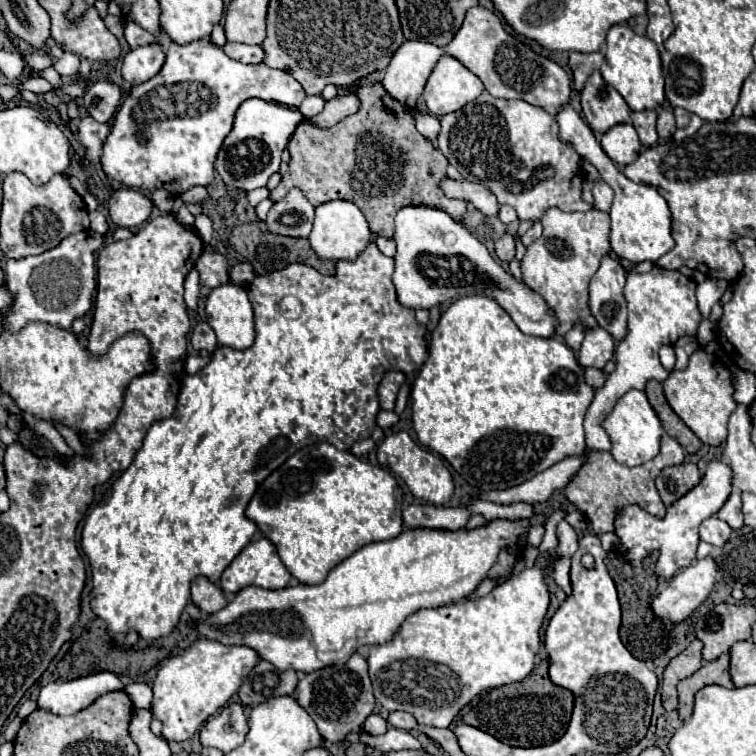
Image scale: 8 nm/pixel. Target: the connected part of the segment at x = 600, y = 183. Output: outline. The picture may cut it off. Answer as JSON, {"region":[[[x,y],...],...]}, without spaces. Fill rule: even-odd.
{"region":[[[596,180],[592,186],[592,194],[594,194],[594,208],[608,212],[614,198],[614,190],[610,188],[610,184],[604,180]]]}

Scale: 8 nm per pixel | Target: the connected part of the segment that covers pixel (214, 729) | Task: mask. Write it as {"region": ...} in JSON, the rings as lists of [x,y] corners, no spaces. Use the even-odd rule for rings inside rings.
{"region":[[[240,704],[226,706],[220,714],[206,720],[200,728],[202,746],[214,746],[222,752],[238,748],[248,734],[248,718]]]}

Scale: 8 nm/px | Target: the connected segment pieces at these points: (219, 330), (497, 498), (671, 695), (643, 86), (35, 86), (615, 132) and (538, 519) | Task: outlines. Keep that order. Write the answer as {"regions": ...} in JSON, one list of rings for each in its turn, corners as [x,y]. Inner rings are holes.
{"regions":[[[[224,284],[218,288],[212,288],[206,298],[206,318],[212,330],[216,332],[218,344],[244,350],[252,346],[254,342],[254,316],[252,316],[252,304],[244,292],[242,286],[236,284]]],[[[584,456],[578,458],[564,458],[562,462],[554,464],[552,468],[536,474],[534,478],[526,480],[520,486],[514,488],[506,488],[506,490],[488,490],[482,492],[484,500],[496,502],[496,504],[514,504],[514,502],[546,502],[554,490],[562,490],[562,486],[566,486],[566,482],[570,482],[570,478],[578,472],[580,464],[582,464]]],[[[694,640],[684,652],[680,652],[676,658],[672,658],[664,670],[662,678],[662,706],[670,712],[678,706],[676,698],[676,684],[688,676],[692,676],[696,670],[702,668],[702,642]]],[[[616,24],[608,32],[604,54],[606,60],[600,68],[602,78],[620,92],[630,110],[648,110],[648,108],[656,110],[658,106],[664,104],[666,98],[664,98],[664,74],[660,52],[650,38],[634,34],[634,30],[626,24]]],[[[30,78],[22,86],[26,90],[30,90],[30,92],[52,92],[54,90],[54,86],[48,80],[44,80],[44,78]]],[[[616,124],[602,136],[600,144],[602,144],[604,152],[616,164],[622,164],[622,166],[634,162],[642,148],[642,144],[638,140],[638,132],[634,130],[632,124]]],[[[532,516],[530,522],[532,522],[532,528],[528,532],[528,546],[538,546],[544,536],[544,524],[542,524],[544,516]]]]}

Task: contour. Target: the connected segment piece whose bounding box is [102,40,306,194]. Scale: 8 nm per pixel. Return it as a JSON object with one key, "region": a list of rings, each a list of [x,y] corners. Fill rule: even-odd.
{"region":[[[196,40],[188,44],[172,42],[168,46],[162,70],[150,80],[132,86],[130,94],[124,98],[104,144],[102,168],[110,178],[122,182],[128,188],[154,190],[168,184],[174,190],[172,194],[180,194],[192,186],[208,186],[214,178],[214,158],[224,138],[232,130],[232,120],[238,106],[248,98],[262,98],[288,108],[298,108],[306,98],[306,92],[284,70],[274,70],[266,64],[242,64],[230,58],[224,50],[214,48],[208,40]]]}

